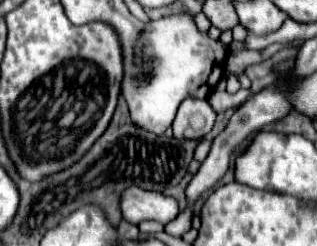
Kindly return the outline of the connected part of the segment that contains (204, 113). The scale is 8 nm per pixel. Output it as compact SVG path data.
M186 98L180 108L178 114L174 118L174 136L176 138L192 138L192 140L200 140L204 138L214 124L216 112L210 106L208 100L200 100L200 98Z

